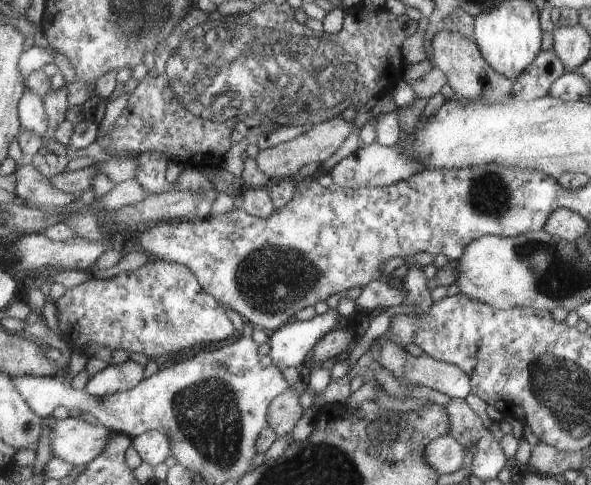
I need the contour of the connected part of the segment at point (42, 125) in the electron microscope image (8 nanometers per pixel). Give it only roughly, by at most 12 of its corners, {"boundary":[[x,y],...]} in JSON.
{"boundary":[[27,89],[20,101],[22,131],[45,140],[45,96]]}

